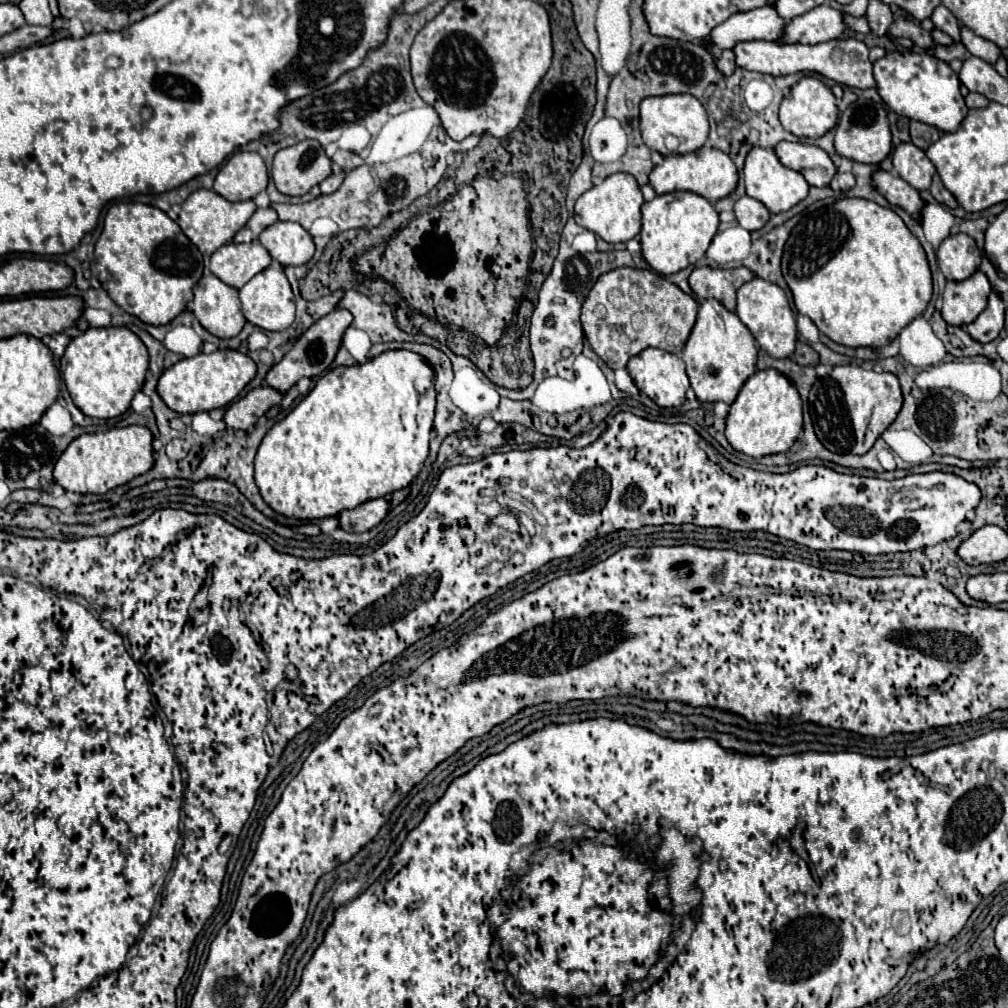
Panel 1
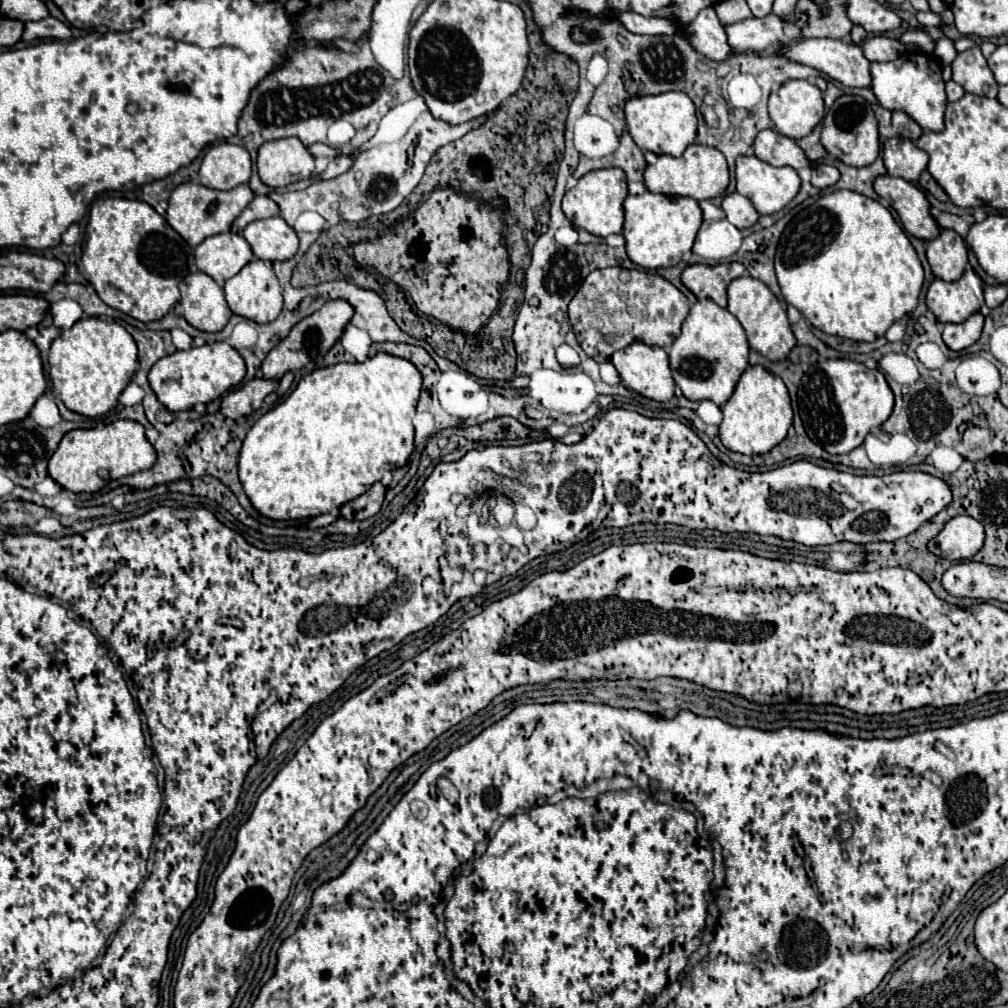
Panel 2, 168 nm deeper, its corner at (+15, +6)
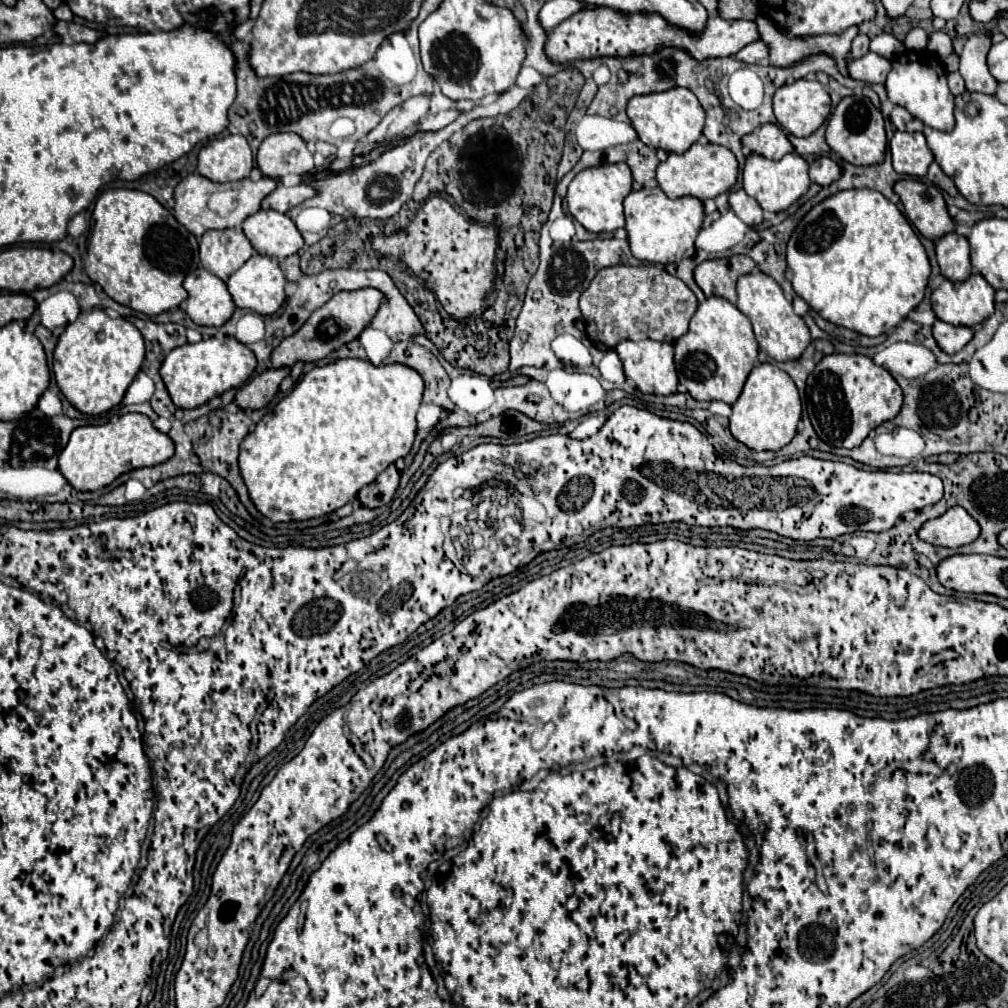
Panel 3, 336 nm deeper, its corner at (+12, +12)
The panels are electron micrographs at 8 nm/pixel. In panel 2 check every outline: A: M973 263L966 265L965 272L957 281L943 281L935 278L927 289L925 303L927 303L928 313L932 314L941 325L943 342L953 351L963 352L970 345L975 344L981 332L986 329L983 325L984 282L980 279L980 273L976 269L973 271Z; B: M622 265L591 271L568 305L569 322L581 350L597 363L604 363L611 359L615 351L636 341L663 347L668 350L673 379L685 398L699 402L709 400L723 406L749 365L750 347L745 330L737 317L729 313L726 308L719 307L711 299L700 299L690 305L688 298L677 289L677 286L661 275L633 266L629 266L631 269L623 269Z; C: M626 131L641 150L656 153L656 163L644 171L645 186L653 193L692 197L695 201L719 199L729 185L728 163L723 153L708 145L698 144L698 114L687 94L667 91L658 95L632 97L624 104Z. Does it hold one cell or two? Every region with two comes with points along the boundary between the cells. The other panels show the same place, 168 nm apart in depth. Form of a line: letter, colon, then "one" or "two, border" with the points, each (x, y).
A: two, border (982, 311), (973, 312), (961, 322), (946, 322), (941, 325)
B: two, border (690, 305), (682, 322), (680, 332), (668, 349)
C: two, border (695, 142), (691, 143), (679, 156), (663, 153), (658, 155)

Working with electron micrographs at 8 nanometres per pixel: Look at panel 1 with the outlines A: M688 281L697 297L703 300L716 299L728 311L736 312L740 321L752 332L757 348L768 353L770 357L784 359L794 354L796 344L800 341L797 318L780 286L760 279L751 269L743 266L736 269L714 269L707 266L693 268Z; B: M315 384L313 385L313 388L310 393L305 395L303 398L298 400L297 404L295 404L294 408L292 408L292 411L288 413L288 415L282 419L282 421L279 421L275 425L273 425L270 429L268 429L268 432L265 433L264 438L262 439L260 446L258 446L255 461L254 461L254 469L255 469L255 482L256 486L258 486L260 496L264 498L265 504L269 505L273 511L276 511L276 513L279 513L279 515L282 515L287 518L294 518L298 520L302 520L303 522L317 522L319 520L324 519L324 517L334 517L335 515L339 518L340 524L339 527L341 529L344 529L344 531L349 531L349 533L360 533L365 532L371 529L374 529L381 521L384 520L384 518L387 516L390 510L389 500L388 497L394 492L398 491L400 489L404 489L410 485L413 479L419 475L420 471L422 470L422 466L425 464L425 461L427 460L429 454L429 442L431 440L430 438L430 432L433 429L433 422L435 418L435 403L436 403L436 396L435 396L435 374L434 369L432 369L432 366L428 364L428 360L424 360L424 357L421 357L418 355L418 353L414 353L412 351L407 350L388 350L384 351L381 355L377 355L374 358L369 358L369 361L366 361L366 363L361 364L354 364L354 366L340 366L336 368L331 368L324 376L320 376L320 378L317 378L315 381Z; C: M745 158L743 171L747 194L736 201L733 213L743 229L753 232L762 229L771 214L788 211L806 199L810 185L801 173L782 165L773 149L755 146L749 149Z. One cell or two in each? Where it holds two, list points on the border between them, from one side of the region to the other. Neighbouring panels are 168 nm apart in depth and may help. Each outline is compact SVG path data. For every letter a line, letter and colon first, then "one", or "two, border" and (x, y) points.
A: two, border (754, 275), (737, 289), (736, 311)
B: two, border (387, 497), (370, 498), (354, 508), (342, 510), (336, 515)
C: two, border (747, 194), (759, 200), (770, 214)

